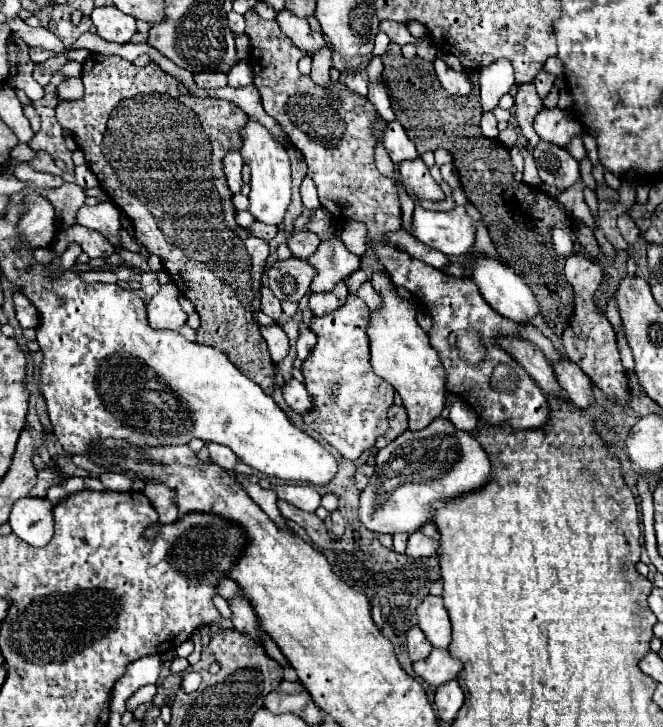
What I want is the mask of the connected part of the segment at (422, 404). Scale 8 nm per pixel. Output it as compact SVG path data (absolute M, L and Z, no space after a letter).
M382 271L372 275L372 287L382 295L384 305L380 311L372 313L368 325L370 355L374 373L386 379L396 393L402 397L402 405L408 411L408 423L412 431L420 431L430 425L444 409L446 401L446 373L438 359L436 349L428 343L428 335L416 323L416 307L400 299Z

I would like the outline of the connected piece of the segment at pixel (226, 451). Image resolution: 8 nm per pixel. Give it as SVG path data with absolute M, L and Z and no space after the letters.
M208 443L208 451L210 451L210 461L224 467L224 469L234 469L236 465L236 455L230 451L230 447L224 445L216 445L216 443Z

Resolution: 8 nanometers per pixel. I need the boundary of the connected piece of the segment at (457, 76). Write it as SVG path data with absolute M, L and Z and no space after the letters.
M436 55L434 59L434 69L436 69L436 75L440 79L440 83L452 93L452 95L460 95L460 97L468 97L470 91L472 91L472 83L468 81L468 77L464 73L456 73L452 71L440 55Z

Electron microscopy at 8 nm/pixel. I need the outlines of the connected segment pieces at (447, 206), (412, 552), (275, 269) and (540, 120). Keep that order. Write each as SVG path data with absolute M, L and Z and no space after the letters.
M446 197L444 200L432 203L430 201L421 201L421 206L426 210L449 211L455 207L452 197Z
M420 531L410 535L406 555L410 555L410 557L430 557L430 555L436 555L436 551L438 551L438 541L436 539L430 539Z
M290 257L288 261L276 261L268 271L270 289L280 301L300 301L310 293L310 283L316 277L316 267L306 259Z
M542 109L534 119L534 131L542 141L558 147L568 147L574 137L584 133L582 125L572 119L572 113L562 109Z

